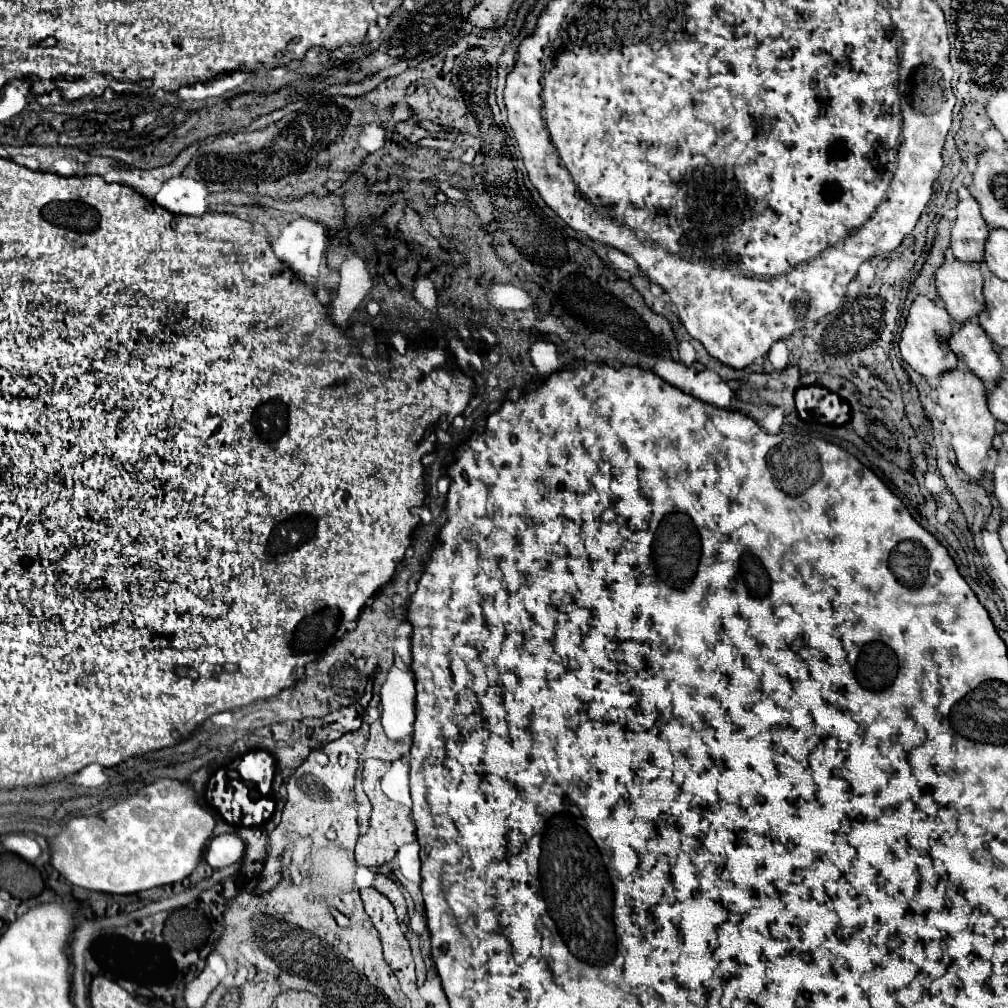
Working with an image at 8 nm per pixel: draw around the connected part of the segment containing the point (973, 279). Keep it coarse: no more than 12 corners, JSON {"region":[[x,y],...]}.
{"region":[[950,257],[934,271],[956,323],[984,309],[980,263]]}

